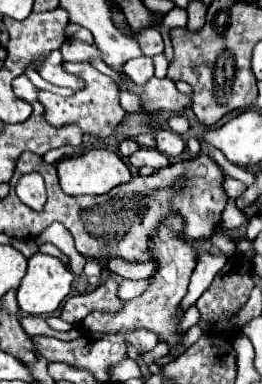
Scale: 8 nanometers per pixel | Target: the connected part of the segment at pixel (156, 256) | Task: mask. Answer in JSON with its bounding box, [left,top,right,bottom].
[83,210,197,348]

